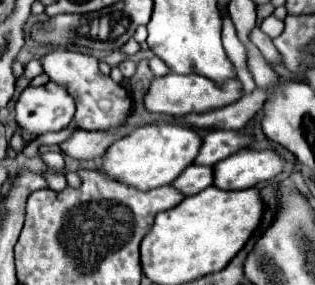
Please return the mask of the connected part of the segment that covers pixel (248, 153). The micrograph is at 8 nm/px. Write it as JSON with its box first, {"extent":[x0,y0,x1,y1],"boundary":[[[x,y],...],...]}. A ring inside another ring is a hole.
{"extent":[214,150,286,190],"boundary":[[[240,150],[232,158],[226,158],[214,166],[214,186],[222,190],[246,190],[260,182],[270,182],[284,170],[286,160],[274,150]]]}

